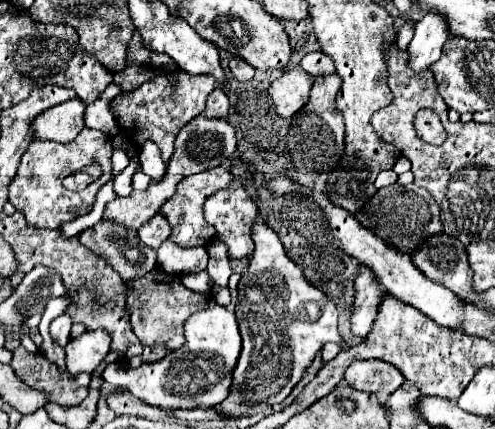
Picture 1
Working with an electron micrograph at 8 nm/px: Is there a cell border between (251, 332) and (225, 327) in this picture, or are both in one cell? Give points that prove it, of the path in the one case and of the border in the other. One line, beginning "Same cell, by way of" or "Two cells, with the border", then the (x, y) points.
Two cells, with the border (213, 406), (222, 403), (228, 396), (231, 387), (231, 372), (234, 370), (242, 350), (242, 338), (235, 312)

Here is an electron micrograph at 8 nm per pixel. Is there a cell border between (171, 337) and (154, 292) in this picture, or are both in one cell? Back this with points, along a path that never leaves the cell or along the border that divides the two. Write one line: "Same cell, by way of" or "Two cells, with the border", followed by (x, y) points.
Same cell, by way of (164, 314)

